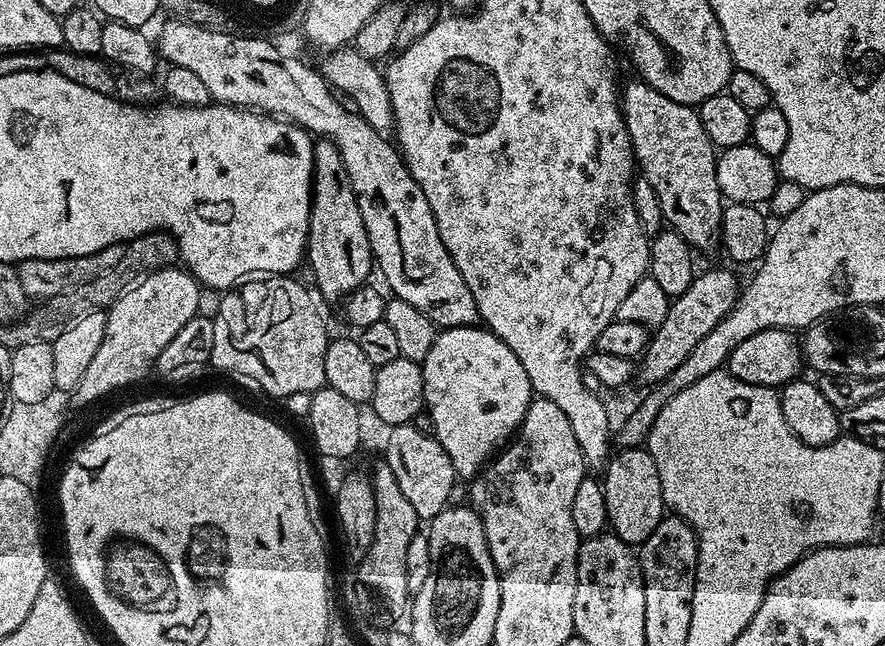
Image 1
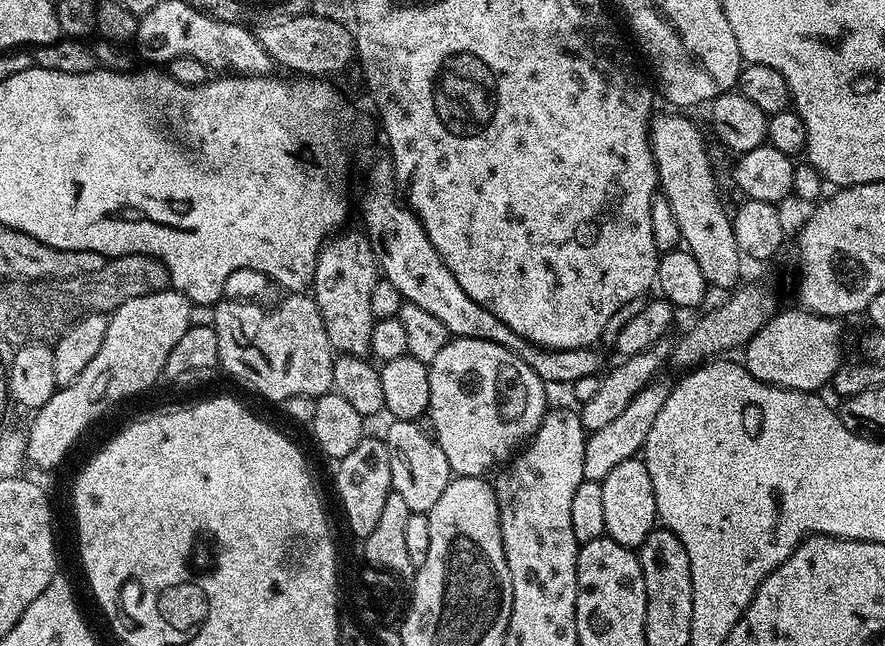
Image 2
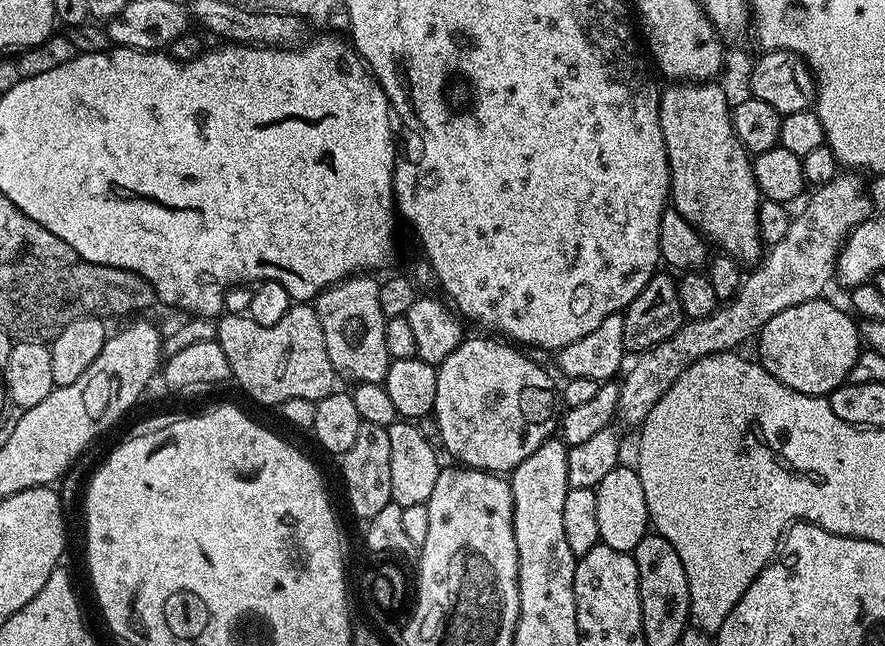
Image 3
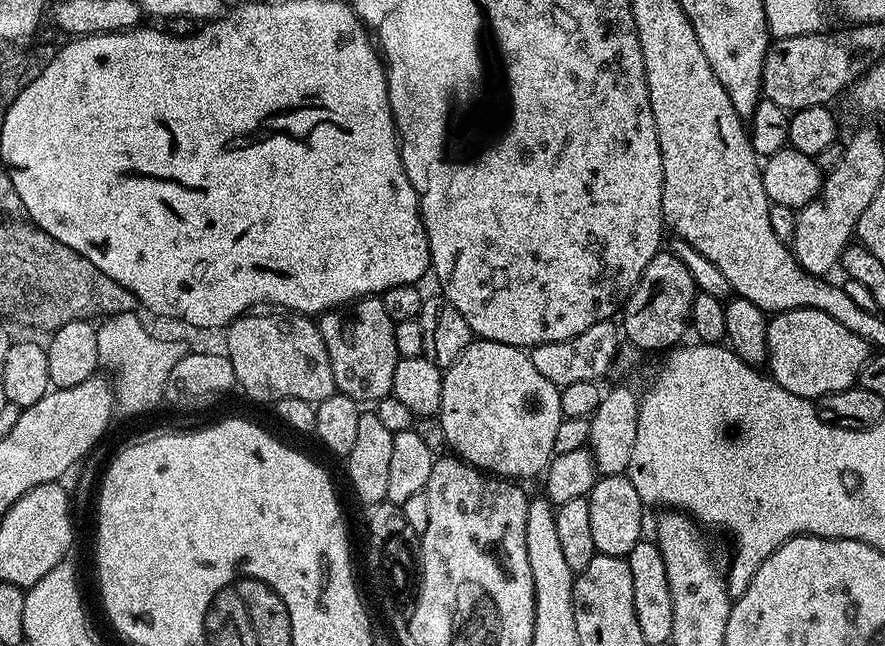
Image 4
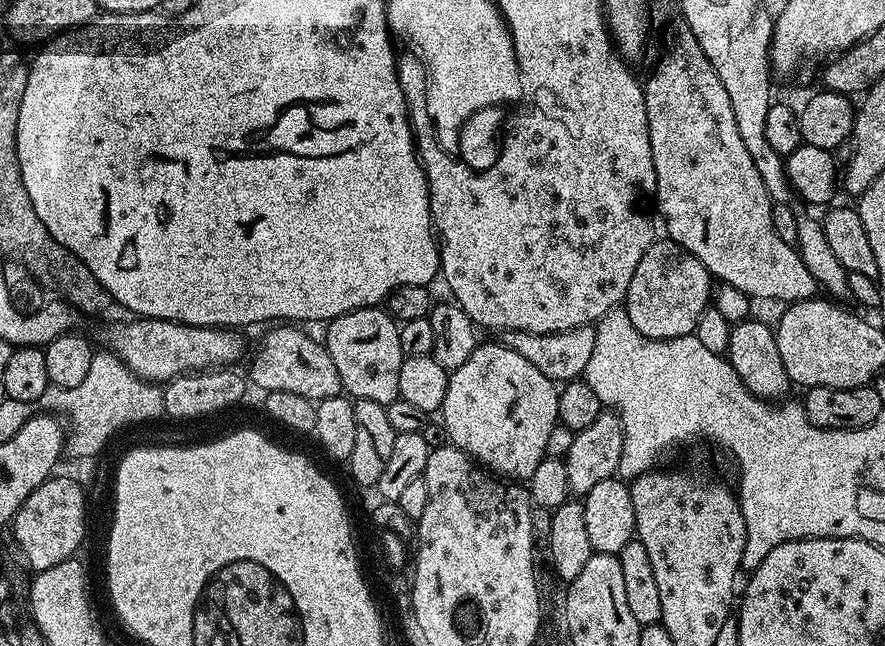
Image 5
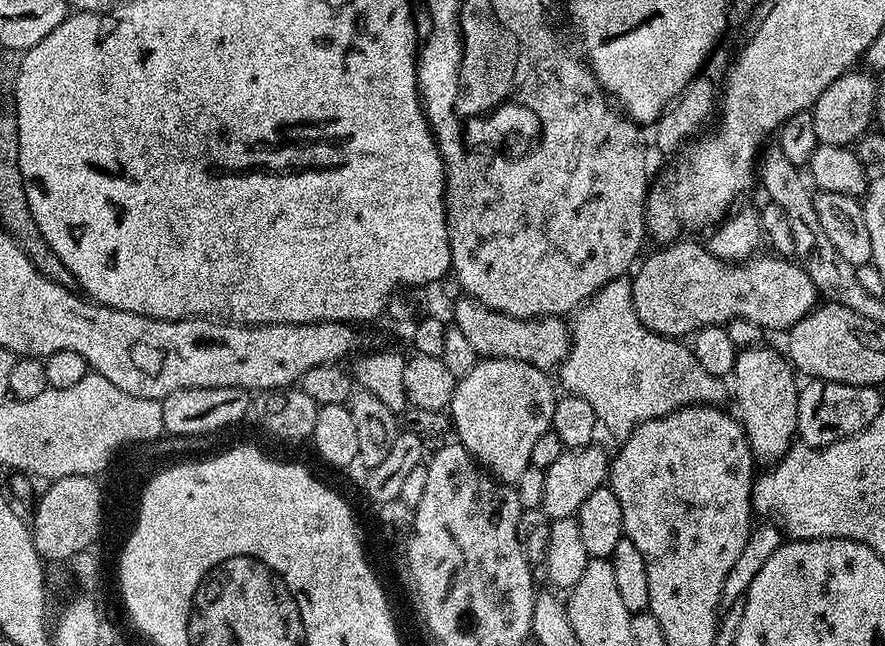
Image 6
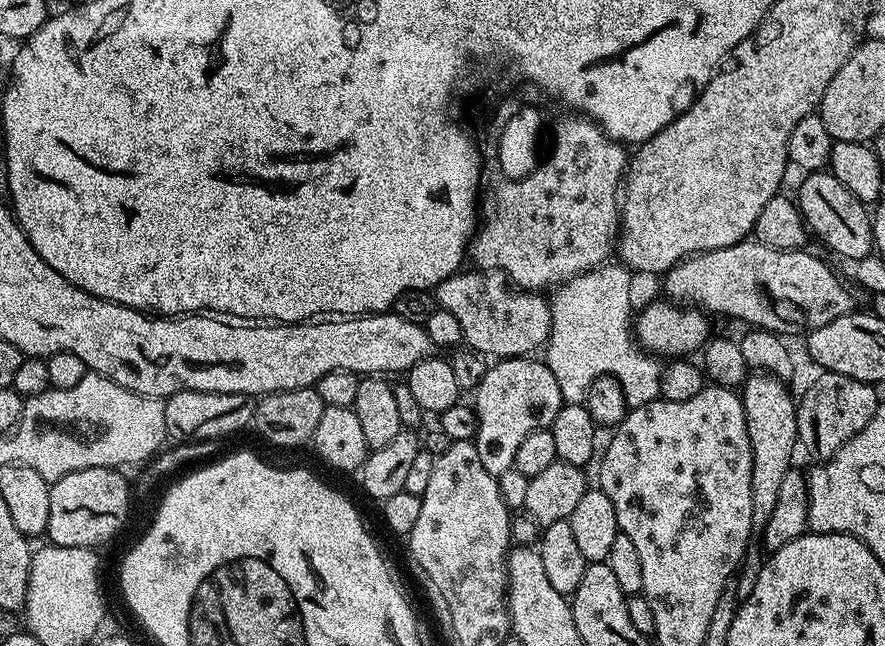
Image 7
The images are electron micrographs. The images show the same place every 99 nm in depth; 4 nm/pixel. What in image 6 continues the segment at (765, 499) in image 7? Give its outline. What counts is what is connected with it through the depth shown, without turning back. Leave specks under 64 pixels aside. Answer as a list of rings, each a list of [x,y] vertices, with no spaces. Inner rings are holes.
[[[764,342],[739,349],[730,377],[730,392],[733,401],[736,400],[736,414],[747,435],[753,459],[762,466],[779,461],[791,448],[797,426],[798,376],[787,355],[781,349],[779,352],[767,348]]]

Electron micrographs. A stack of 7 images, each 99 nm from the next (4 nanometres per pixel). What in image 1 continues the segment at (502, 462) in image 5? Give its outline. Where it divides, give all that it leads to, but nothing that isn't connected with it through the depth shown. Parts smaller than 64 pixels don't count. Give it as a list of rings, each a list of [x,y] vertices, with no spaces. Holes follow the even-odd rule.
[[[473,326],[463,328],[445,328],[437,331],[434,338],[434,346],[430,346],[430,354],[426,354],[424,363],[424,402],[426,405],[426,416],[432,419],[431,431],[434,433],[436,441],[442,446],[442,450],[446,450],[446,454],[450,454],[450,462],[454,466],[457,477],[471,478],[489,463],[511,441],[516,435],[516,429],[524,420],[526,410],[531,406],[534,399],[534,393],[530,386],[530,378],[526,378],[526,370],[522,370],[522,362],[518,362],[518,358],[514,358],[514,350],[510,350],[510,346],[506,346],[506,342],[502,342],[493,332],[488,331],[484,326]]]

